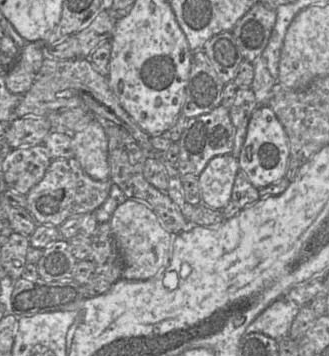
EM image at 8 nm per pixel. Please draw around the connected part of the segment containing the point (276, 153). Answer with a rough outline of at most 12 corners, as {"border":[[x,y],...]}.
{"border":[[269,106],[250,117],[238,164],[259,189],[285,176],[289,139]]}

